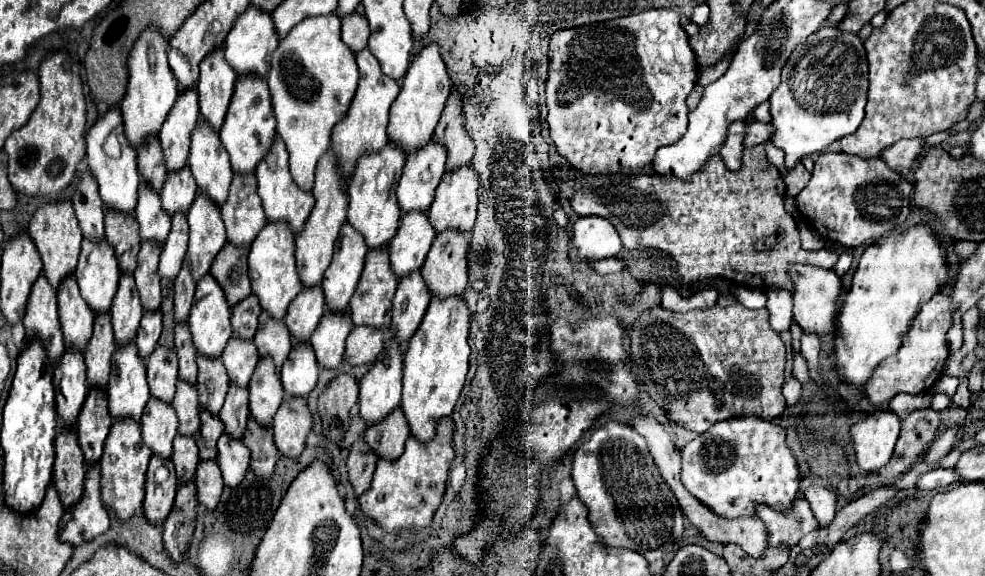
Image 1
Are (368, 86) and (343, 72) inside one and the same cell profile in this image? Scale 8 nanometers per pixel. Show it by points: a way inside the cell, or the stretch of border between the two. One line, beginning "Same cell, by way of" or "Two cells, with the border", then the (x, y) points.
Two cells, with the border (330, 148), (331, 131), (335, 123), (345, 116), (358, 85), (359, 72), (357, 62), (354, 60), (355, 54)

